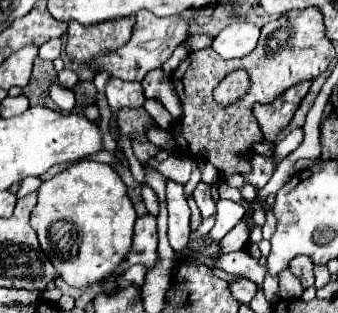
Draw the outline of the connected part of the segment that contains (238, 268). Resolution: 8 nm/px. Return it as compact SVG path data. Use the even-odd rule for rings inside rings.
M186 247L180 251L180 256L184 258L188 256L190 260L204 263L211 268L217 267L226 273L242 276L262 287L266 274L266 267L261 266L258 260L244 252L244 250L239 250L231 252L230 254L224 254L219 258L211 258L193 252Z

